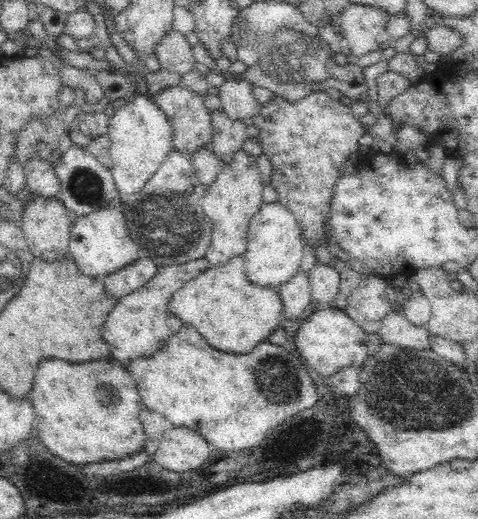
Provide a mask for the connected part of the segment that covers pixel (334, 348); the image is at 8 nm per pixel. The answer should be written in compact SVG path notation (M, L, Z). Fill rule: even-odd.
M321 306L317 311L301 322L301 326L295 333L293 347L297 355L305 359L308 367L312 367L316 373L329 377L342 367L355 366L361 369L365 360L372 356L383 343L378 333L367 335L346 314L344 309L333 306Z

